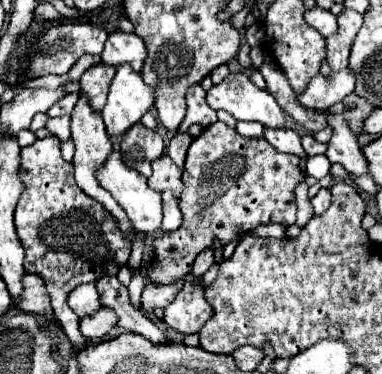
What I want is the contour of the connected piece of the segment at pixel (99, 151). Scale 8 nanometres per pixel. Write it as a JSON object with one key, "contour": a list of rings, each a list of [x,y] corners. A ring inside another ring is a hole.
{"contour":[[[79,96],[73,112],[71,112],[71,140],[75,144],[75,156],[73,156],[73,166],[75,166],[75,180],[77,180],[77,186],[91,198],[95,198],[97,202],[101,202],[121,224],[121,230],[127,230],[131,228],[131,222],[129,218],[125,216],[123,208],[113,200],[113,196],[103,190],[95,178],[95,170],[107,160],[107,156],[111,154],[111,142],[109,142],[109,136],[105,132],[105,124],[101,120],[101,114],[99,112],[93,112],[93,108],[89,108],[89,100],[85,100],[85,96]]]}

